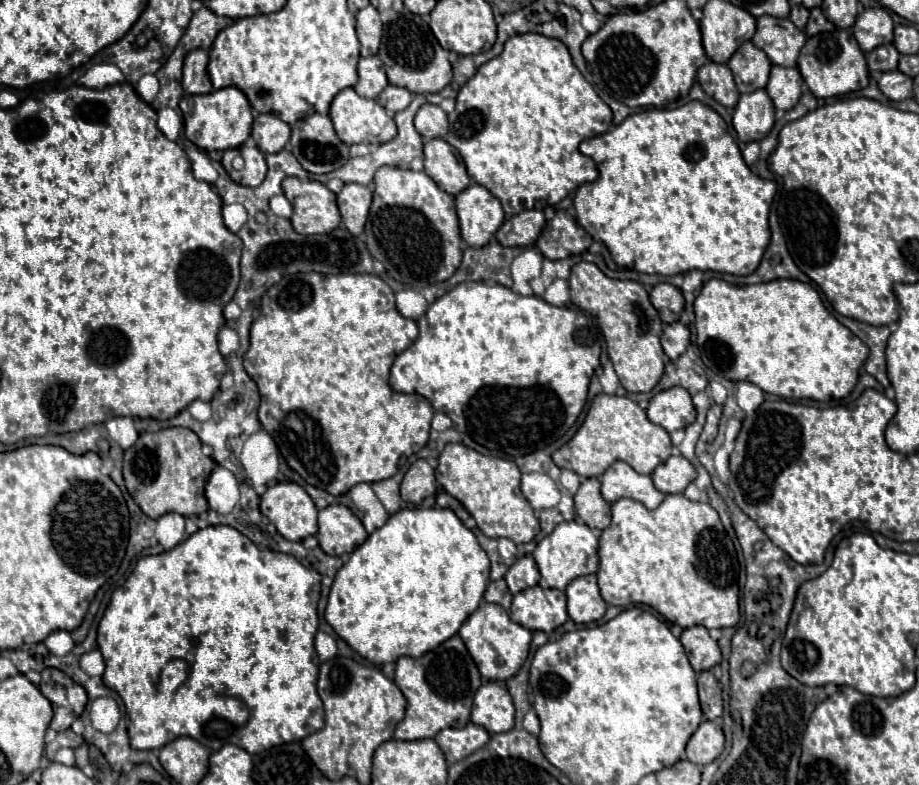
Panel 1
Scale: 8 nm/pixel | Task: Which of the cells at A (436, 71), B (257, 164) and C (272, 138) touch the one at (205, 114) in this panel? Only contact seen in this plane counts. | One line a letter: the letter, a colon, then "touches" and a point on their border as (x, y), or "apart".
A: apart
B: touches (234, 147)
C: touches (251, 127)

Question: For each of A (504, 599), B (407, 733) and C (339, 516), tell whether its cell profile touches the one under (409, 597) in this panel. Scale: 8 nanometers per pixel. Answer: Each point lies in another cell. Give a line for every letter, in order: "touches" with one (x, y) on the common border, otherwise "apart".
A: touches (485, 589)
B: touches (427, 651)
C: touches (358, 545)

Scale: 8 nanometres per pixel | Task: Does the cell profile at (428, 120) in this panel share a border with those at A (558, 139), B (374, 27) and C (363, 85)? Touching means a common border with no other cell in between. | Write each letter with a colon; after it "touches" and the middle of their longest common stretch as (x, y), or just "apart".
A: touches (448, 125)
B: apart
C: apart

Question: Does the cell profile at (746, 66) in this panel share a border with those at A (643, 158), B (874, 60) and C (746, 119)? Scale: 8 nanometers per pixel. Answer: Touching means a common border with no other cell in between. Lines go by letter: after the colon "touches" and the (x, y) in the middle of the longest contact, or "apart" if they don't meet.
A: apart
B: apart
C: touches (752, 91)

